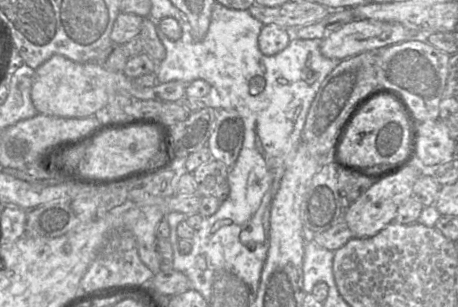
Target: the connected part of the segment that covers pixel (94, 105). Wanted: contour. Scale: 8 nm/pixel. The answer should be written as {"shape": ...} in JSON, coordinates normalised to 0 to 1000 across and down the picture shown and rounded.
{"shape":[[[116,179],[70,235],[68,326],[81,365],[142,384],[188,384],[227,362],[236,322],[253,296],[275,296],[303,326],[386,329],[404,313],[408,274],[393,261],[303,283],[269,235],[227,225],[210,202],[162,202],[135,179]]]}

